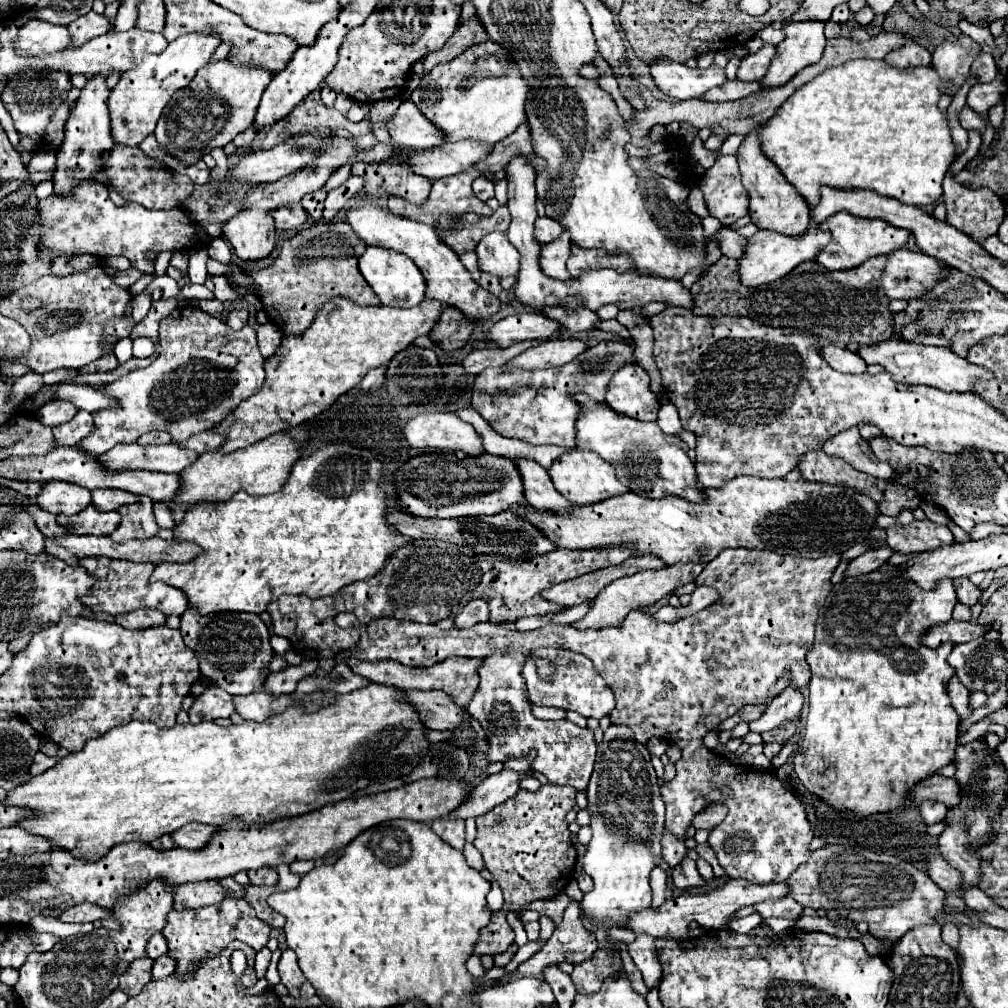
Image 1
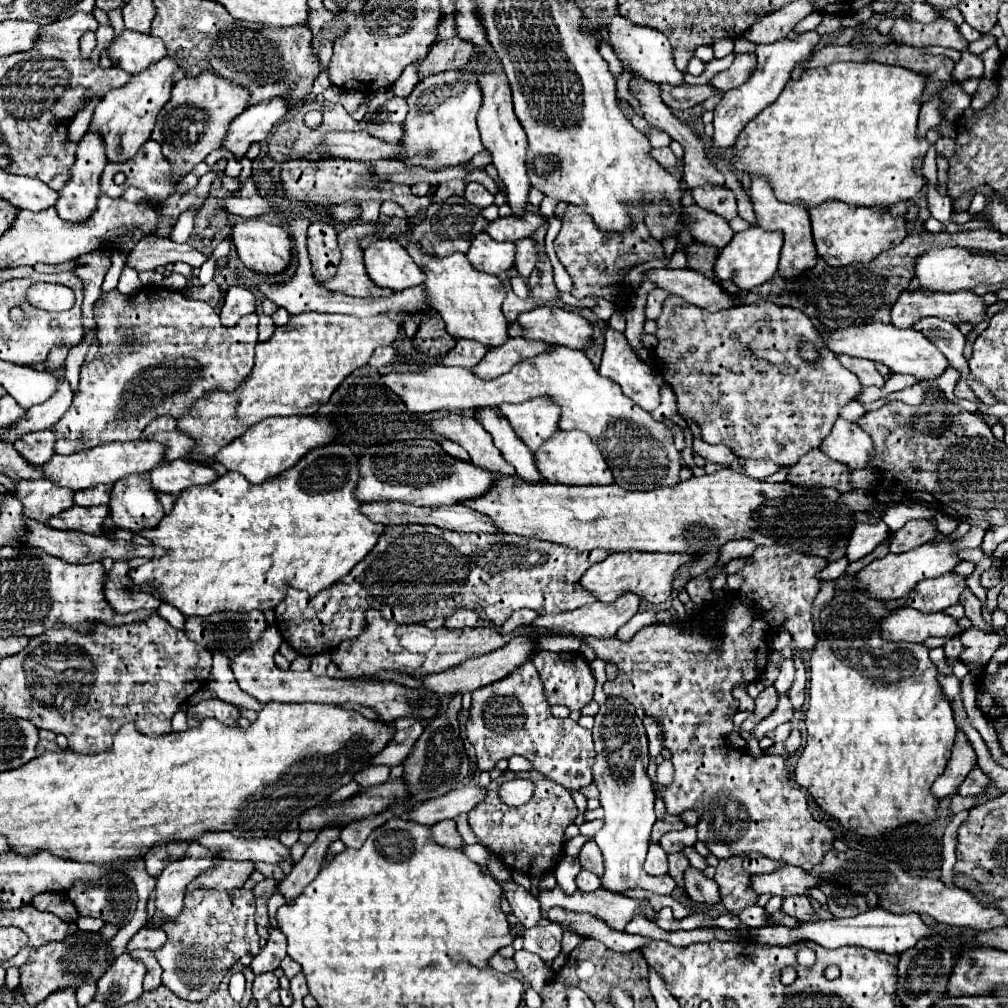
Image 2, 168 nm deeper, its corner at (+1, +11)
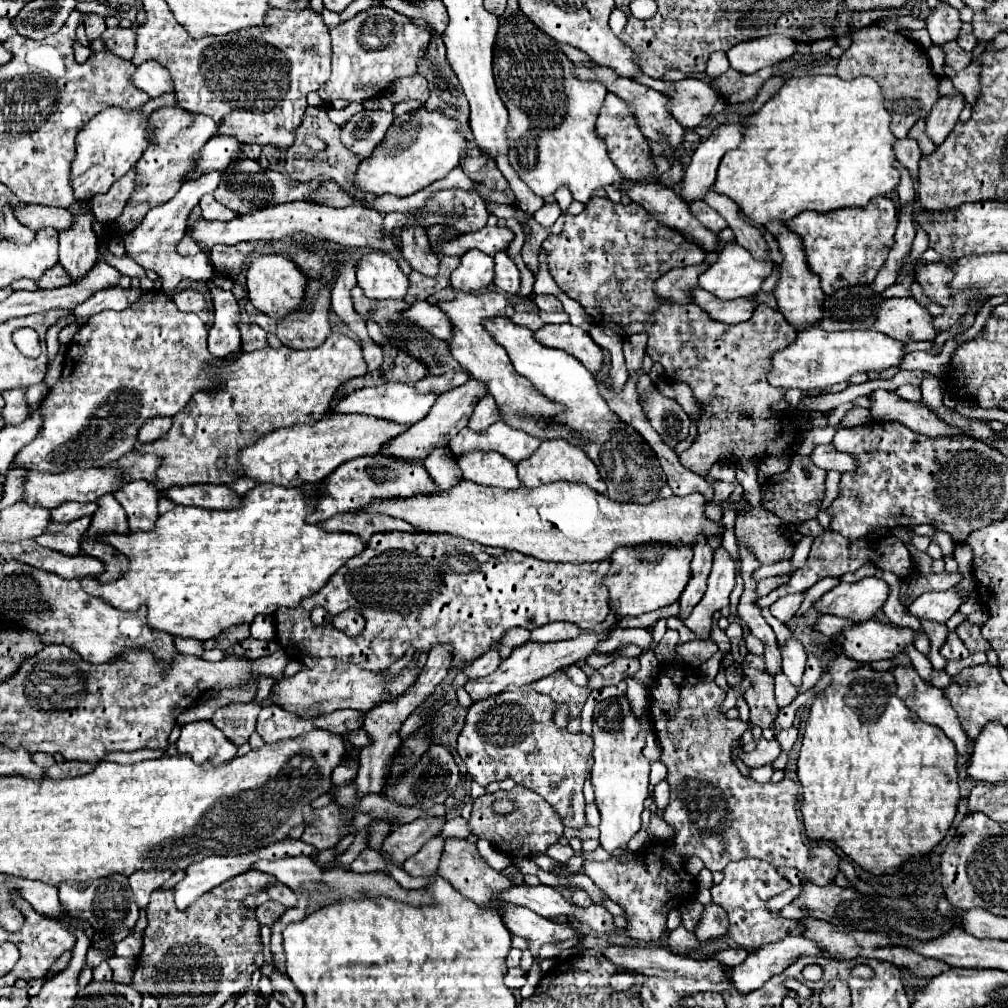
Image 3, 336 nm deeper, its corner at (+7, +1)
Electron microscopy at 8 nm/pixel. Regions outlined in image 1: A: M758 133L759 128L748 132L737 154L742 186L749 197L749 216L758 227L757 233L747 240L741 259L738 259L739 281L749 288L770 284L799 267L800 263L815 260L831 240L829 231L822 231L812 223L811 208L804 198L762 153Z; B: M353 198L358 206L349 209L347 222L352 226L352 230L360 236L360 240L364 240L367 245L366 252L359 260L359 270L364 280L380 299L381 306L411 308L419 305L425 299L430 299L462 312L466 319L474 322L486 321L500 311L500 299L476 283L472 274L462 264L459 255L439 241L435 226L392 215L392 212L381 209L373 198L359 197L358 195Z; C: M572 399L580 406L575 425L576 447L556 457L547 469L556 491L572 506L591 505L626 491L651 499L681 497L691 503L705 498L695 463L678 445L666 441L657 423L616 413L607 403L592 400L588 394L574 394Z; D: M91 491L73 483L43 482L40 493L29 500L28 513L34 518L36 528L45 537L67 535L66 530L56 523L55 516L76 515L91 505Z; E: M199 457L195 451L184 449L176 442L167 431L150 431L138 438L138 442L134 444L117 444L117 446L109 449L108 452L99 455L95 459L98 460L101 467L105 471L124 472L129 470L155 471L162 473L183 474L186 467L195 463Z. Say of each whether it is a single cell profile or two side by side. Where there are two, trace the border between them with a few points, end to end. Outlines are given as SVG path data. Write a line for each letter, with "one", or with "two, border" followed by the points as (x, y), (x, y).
A: two, border (811, 222), (805, 231), (797, 236), (789, 236), (764, 228), (758, 230)
B: two, border (367, 246), (381, 246), (405, 254), (414, 263), (424, 279), (425, 298)
C: two, border (576, 447), (594, 450), (613, 467), (615, 476), (624, 485), (626, 490)
D: two, border (34, 499), (42, 509), (54, 516)
E: two, border (136, 442), (142, 445), (172, 442)

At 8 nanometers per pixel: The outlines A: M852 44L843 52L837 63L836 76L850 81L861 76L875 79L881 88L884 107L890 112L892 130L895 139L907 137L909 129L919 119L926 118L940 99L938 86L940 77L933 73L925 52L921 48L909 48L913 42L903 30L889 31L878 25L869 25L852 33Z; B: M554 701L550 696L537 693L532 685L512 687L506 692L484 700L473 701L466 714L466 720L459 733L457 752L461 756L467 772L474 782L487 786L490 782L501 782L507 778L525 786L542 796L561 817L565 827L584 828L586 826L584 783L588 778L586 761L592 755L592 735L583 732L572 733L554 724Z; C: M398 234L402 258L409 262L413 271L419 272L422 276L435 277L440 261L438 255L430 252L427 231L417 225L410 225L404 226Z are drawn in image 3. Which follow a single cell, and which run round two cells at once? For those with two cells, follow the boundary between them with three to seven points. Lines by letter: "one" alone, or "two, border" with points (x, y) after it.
A: one
B: one
C: one

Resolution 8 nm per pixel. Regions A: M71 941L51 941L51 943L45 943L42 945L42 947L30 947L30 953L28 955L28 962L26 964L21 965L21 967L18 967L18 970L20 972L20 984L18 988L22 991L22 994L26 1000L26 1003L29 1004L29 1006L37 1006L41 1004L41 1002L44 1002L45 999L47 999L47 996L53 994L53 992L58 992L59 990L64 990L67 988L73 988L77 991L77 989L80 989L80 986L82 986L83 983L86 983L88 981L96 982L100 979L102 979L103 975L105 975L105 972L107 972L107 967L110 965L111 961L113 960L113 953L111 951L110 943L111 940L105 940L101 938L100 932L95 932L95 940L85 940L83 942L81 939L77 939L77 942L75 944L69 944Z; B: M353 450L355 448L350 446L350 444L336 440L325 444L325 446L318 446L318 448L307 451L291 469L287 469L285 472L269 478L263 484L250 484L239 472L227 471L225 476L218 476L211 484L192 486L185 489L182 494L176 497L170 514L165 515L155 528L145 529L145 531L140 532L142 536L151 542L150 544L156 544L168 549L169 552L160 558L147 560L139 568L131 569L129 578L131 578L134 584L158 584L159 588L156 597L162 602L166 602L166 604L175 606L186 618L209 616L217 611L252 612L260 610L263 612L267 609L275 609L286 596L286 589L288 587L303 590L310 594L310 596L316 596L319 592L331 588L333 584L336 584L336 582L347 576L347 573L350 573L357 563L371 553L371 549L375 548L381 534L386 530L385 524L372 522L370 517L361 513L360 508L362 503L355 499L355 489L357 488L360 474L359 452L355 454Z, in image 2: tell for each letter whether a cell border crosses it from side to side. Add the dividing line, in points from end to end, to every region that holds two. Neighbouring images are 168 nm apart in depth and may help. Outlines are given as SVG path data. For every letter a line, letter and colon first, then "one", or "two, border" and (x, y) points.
A: one
B: one

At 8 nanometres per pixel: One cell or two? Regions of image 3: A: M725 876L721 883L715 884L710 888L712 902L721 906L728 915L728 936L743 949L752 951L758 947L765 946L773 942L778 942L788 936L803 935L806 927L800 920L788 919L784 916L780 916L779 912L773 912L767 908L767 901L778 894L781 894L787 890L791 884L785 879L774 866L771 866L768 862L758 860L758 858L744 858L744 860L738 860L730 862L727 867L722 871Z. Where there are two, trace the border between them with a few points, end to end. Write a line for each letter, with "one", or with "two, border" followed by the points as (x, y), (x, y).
A: one

